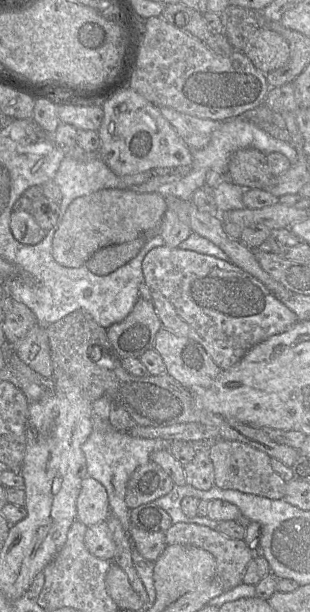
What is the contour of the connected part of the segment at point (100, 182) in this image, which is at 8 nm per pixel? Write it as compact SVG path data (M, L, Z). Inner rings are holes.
M98 153L91 159L77 159L66 154L53 181L62 194L54 227L59 227L73 200L103 189L125 189L122 178L108 168Z

